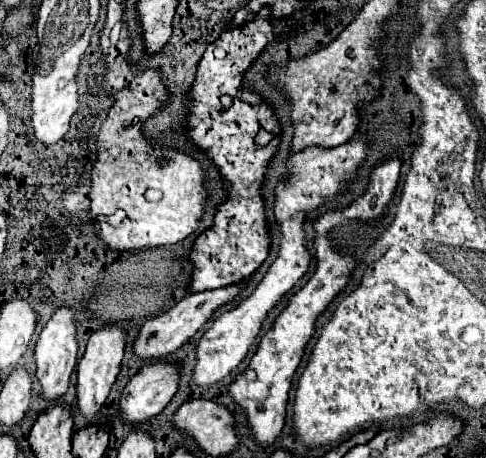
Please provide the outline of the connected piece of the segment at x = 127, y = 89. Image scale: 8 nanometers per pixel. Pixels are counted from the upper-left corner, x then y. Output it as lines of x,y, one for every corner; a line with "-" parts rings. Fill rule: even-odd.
125,31
121,33
121,37
117,39
117,45
105,41
105,35
101,39
101,47
103,47
103,59
107,65
107,73
103,77
103,83
107,87
113,87
113,105
107,111
105,121
101,123
99,135
97,135
97,147
99,147
99,175
91,175
91,191
89,191
89,199
91,199
91,213
95,217
101,215
111,215
115,213
119,207
125,209
125,219
121,221
121,225
109,225
105,219
97,219
97,223
93,223
95,229
95,237
105,243
111,251
131,251
131,249
149,249
149,247
159,247
159,245
171,245
177,243
181,239
185,239
187,235
191,235
197,229
197,221
203,215
203,201
205,201
205,189
203,189
203,169
197,161
189,159
183,153
173,155
171,159
157,159
157,155
163,153
161,147
153,149
153,145
145,143
143,135
139,133
141,123
157,109
157,101
161,101
165,97
165,89
161,89
161,79
157,77
155,71
145,69
145,71
135,71
129,69
125,63
125,53
127,53
127,35
-
147,189
157,189
161,193
161,199
151,203
145,199

